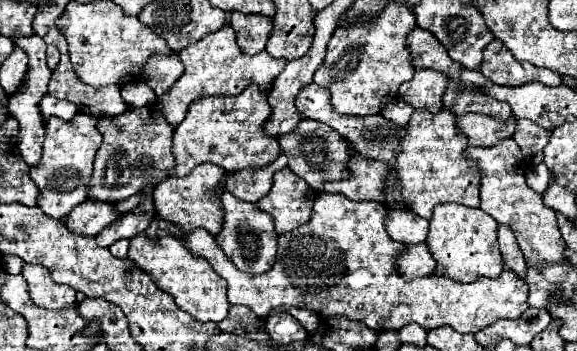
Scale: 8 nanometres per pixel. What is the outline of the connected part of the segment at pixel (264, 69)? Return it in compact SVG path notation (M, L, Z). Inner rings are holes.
M231 25L221 27L219 31L205 35L203 39L191 43L183 51L179 51L179 59L185 67L185 73L177 79L177 83L163 95L159 97L159 107L165 115L165 119L177 127L187 113L187 107L193 99L199 95L239 95L245 87L249 85L259 85L261 91L267 91L273 83L273 79L285 69L287 59L275 59L267 55L267 51L261 51L257 55L247 55L239 51L239 45L235 41L235 31Z

